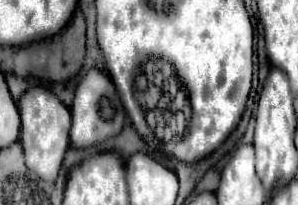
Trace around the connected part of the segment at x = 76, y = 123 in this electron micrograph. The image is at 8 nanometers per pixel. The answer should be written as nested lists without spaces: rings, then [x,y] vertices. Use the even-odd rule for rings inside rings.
[[[96,67],[88,69],[88,71],[84,73],[84,77],[80,79],[78,87],[76,87],[76,97],[74,97],[74,103],[72,103],[70,145],[72,145],[72,147],[90,147],[90,145],[96,145],[96,143],[100,143],[100,141],[104,141],[104,139],[108,139],[108,137],[118,135],[118,133],[122,131],[124,117],[126,117],[124,107],[122,107],[122,103],[120,103],[120,97],[118,97],[118,93],[116,93],[116,87],[114,87],[114,83],[110,81],[110,77],[108,77],[104,71],[96,69]],[[102,97],[112,99],[112,107],[114,107],[114,111],[116,111],[116,115],[114,115],[112,119],[102,119],[102,117],[100,117],[98,103],[100,103]]]

